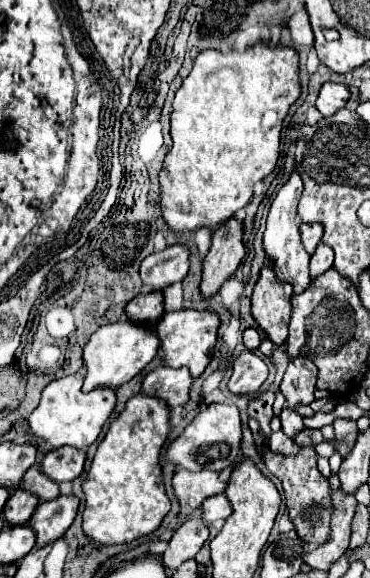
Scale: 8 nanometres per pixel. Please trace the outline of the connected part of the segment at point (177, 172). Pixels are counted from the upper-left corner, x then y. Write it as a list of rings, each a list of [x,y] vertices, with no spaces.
[[[257,42],[253,48],[245,50],[243,54],[239,52],[229,52],[229,54],[221,54],[221,52],[213,52],[213,50],[205,50],[201,52],[195,62],[193,62],[193,70],[191,74],[183,80],[181,88],[177,90],[175,94],[175,100],[173,100],[173,112],[171,112],[171,138],[173,138],[173,146],[163,162],[163,168],[161,168],[161,174],[159,174],[159,184],[161,184],[161,212],[163,212],[163,218],[167,222],[167,226],[173,230],[173,232],[195,232],[197,228],[209,228],[209,230],[217,230],[213,232],[213,242],[211,242],[211,250],[209,254],[205,256],[203,260],[203,280],[201,280],[201,296],[203,298],[213,298],[219,288],[223,286],[225,280],[229,280],[235,270],[239,268],[243,256],[245,256],[245,248],[243,248],[243,228],[241,224],[233,218],[235,210],[243,208],[249,204],[251,196],[253,196],[253,186],[255,182],[263,180],[277,164],[277,158],[279,158],[279,134],[281,134],[281,124],[287,116],[287,110],[289,106],[299,98],[301,94],[301,86],[299,86],[299,76],[297,76],[297,52],[291,50],[291,48],[269,48],[267,44],[263,42]]]

